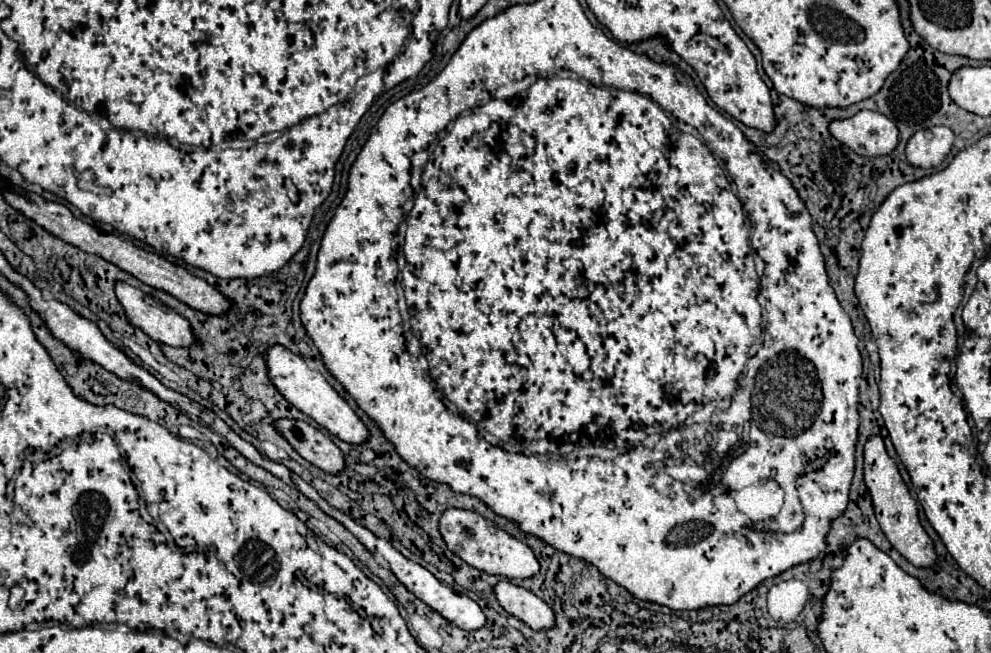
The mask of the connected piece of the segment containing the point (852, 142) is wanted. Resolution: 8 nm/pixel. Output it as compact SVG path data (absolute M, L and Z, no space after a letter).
M859 110L851 118L833 120L829 132L859 156L891 154L899 142L897 126L873 110Z

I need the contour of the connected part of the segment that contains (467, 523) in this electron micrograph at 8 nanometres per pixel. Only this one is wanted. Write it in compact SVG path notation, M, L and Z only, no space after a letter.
M459 508L445 510L439 520L439 532L447 548L455 556L459 556L469 566L485 574L495 574L505 578L531 578L539 574L539 562L527 544L523 544L521 540L515 540L513 536L503 532L499 526L495 526L491 520L479 516L473 510L459 510Z

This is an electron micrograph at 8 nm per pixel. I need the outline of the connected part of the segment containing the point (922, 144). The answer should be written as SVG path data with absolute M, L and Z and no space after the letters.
M947 126L917 130L905 148L907 160L917 168L937 168L953 146L953 132Z

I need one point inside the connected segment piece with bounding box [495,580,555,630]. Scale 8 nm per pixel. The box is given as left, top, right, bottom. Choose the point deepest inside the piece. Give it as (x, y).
(521, 603)

